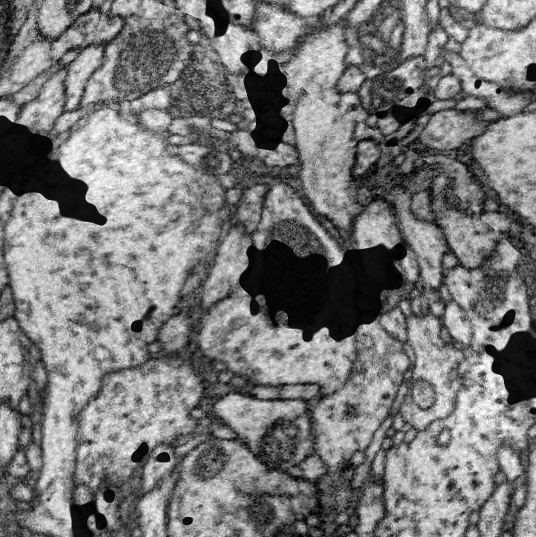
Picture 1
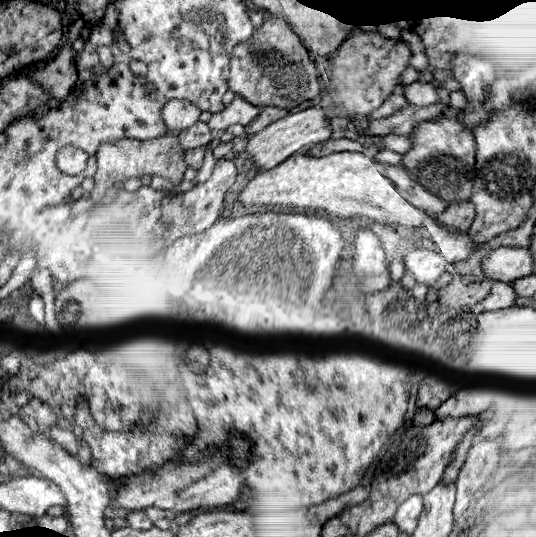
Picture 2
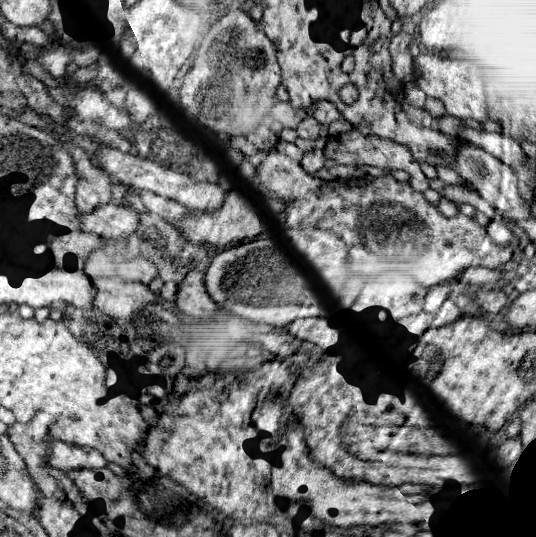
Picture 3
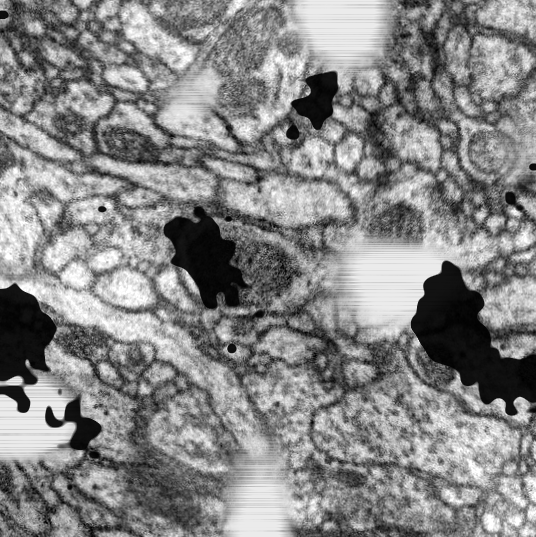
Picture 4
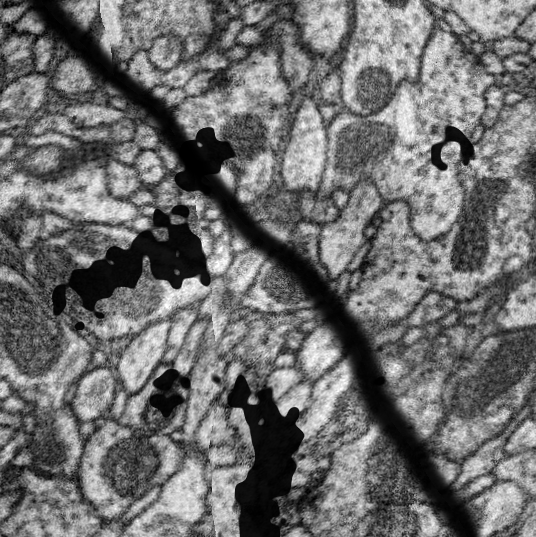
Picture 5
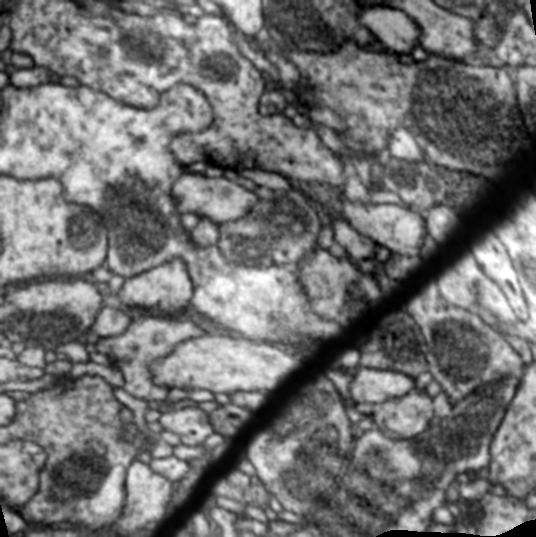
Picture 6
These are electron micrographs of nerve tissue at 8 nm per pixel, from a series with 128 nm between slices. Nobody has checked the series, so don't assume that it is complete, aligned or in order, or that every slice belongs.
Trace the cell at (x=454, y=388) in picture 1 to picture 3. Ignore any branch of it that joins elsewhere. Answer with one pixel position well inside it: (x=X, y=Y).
(x=353, y=149)

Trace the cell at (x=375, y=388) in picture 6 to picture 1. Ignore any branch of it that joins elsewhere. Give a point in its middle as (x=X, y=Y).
(x=376, y=238)

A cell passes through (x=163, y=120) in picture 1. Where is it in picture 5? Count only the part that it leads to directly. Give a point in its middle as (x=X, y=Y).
(x=496, y=169)

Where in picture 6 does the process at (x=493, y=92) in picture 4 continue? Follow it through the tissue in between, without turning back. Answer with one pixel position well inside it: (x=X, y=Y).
(x=148, y=492)

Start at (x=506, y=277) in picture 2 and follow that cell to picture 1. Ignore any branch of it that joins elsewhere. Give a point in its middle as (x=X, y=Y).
(x=278, y=28)

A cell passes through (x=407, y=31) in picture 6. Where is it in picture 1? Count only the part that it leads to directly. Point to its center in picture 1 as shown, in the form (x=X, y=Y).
(x=78, y=71)

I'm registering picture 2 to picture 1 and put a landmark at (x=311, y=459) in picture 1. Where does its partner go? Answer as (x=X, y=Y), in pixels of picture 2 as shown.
(x=50, y=282)

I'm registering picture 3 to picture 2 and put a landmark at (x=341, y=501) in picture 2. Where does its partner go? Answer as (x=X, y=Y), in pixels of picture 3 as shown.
(x=216, y=531)

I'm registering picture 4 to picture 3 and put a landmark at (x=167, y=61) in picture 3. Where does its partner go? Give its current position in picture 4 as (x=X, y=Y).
(x=177, y=66)

